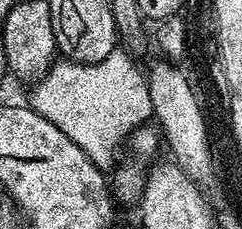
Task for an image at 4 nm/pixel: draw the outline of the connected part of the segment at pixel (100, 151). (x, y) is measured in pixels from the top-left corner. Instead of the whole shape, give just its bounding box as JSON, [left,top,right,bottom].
[29,49,153,169]

